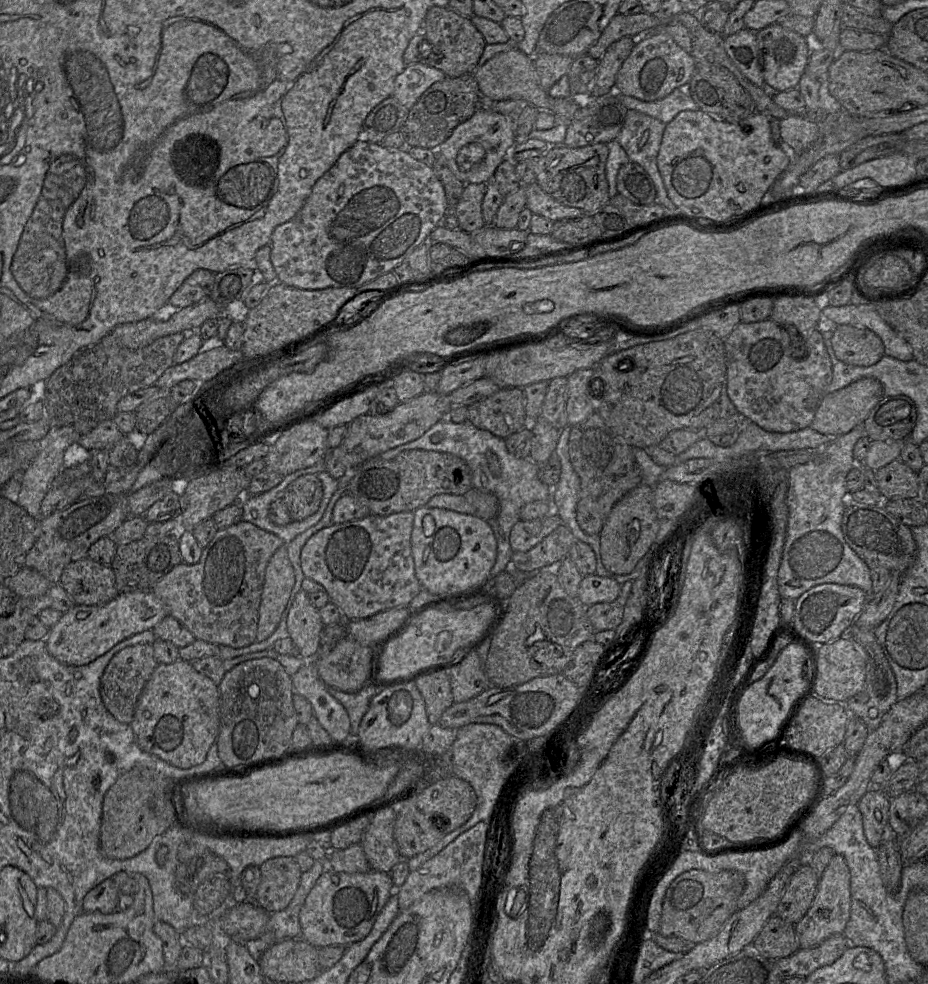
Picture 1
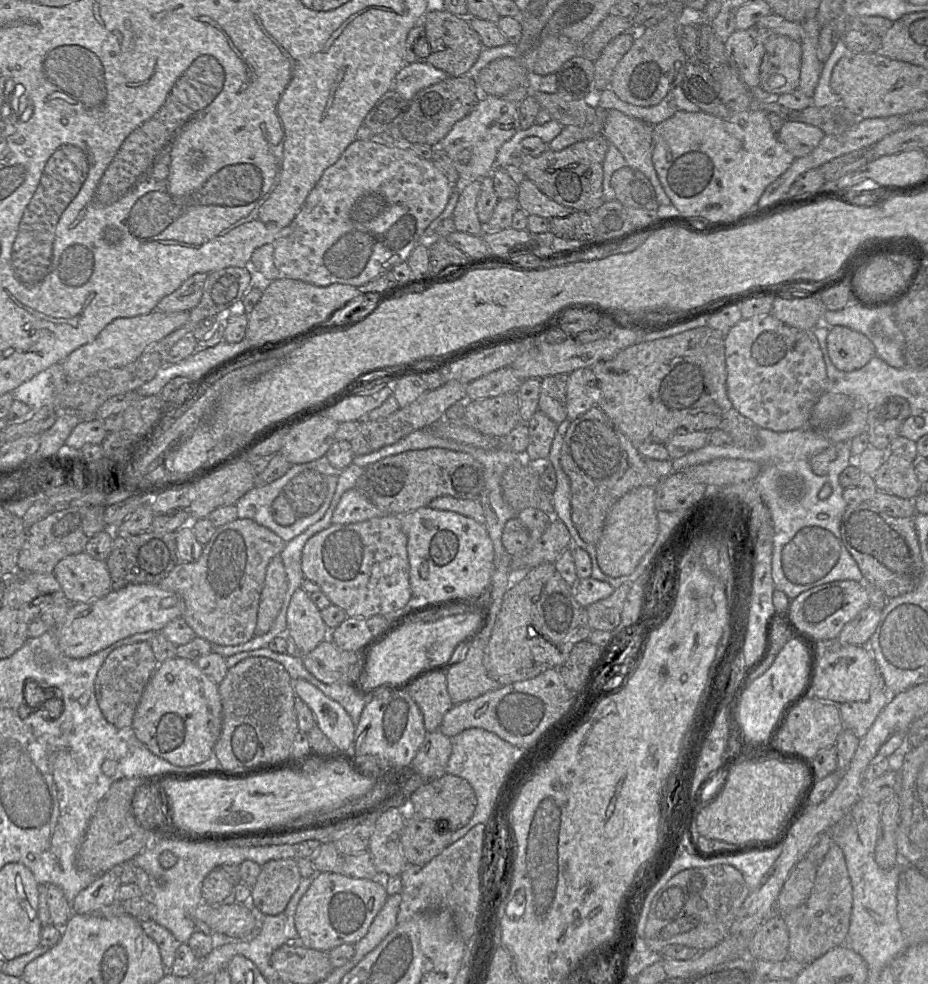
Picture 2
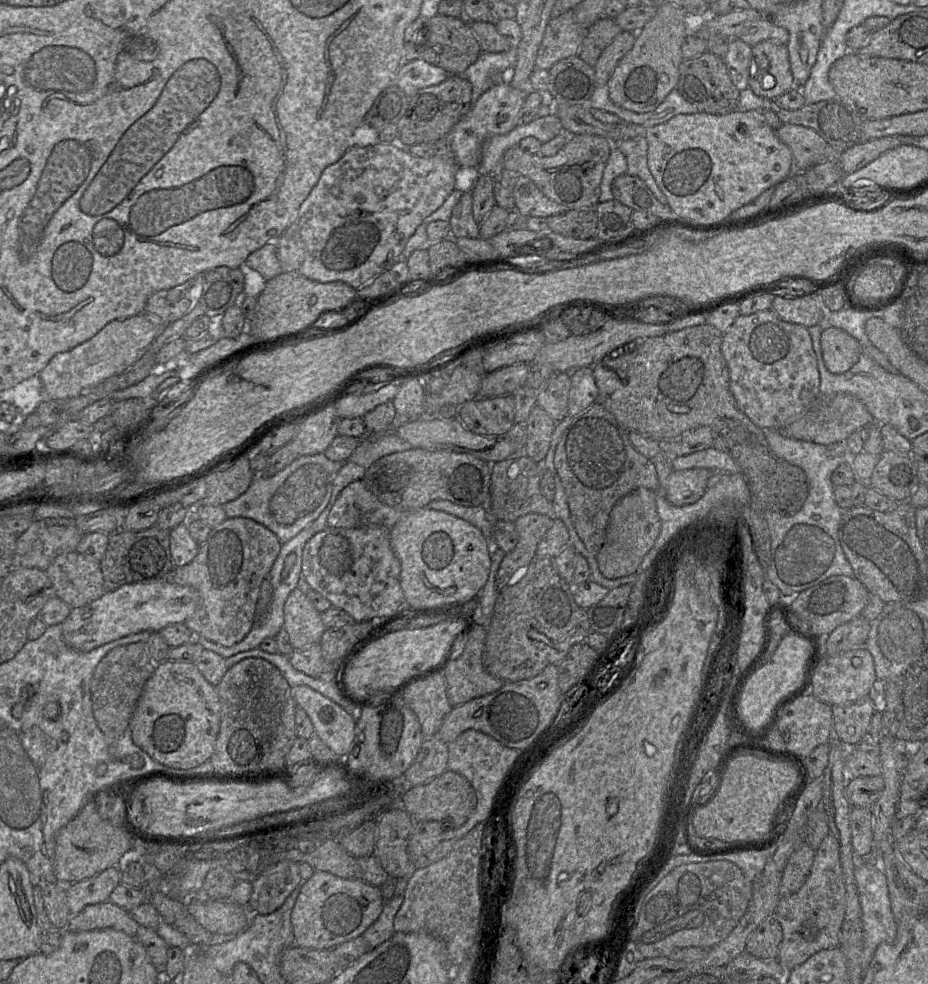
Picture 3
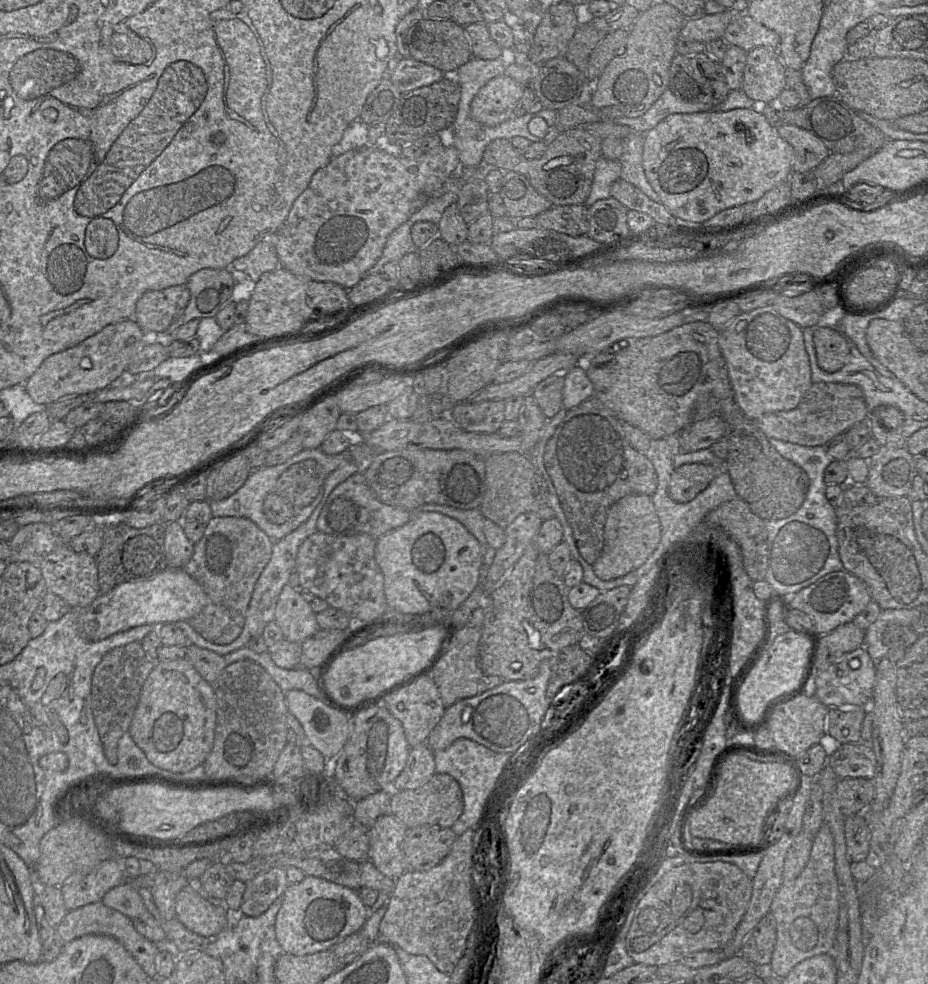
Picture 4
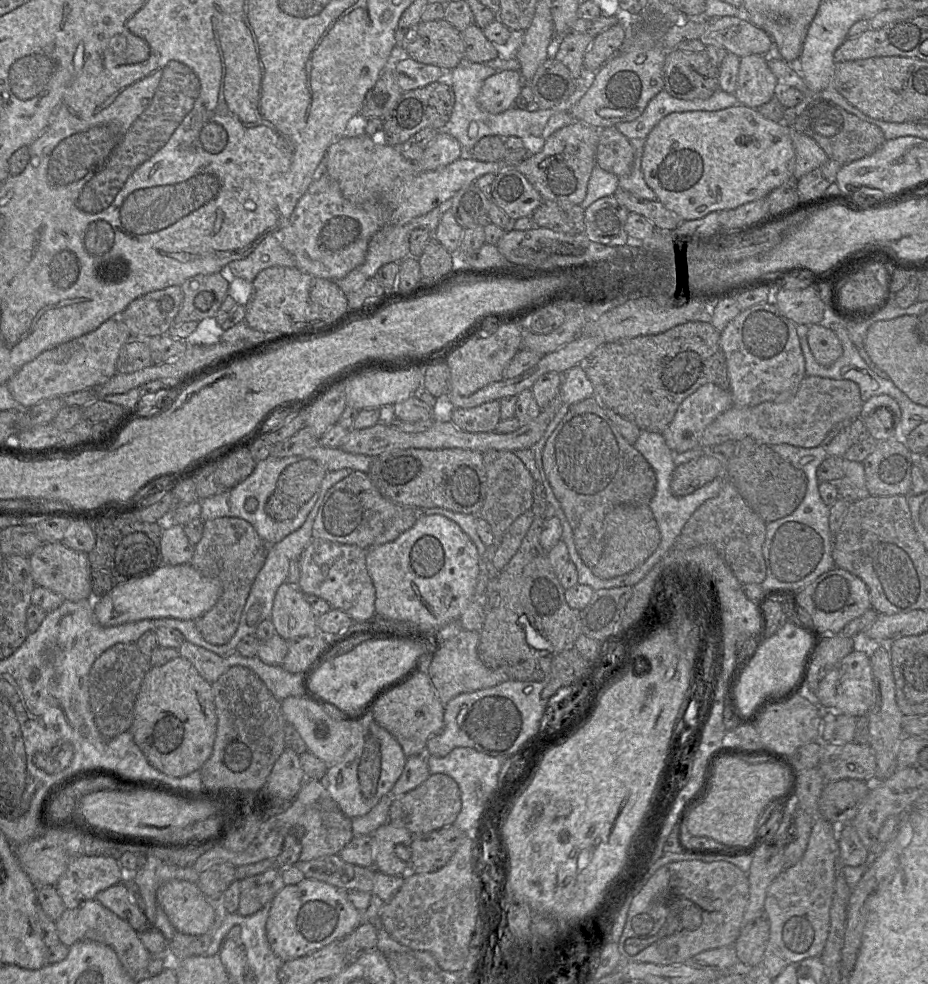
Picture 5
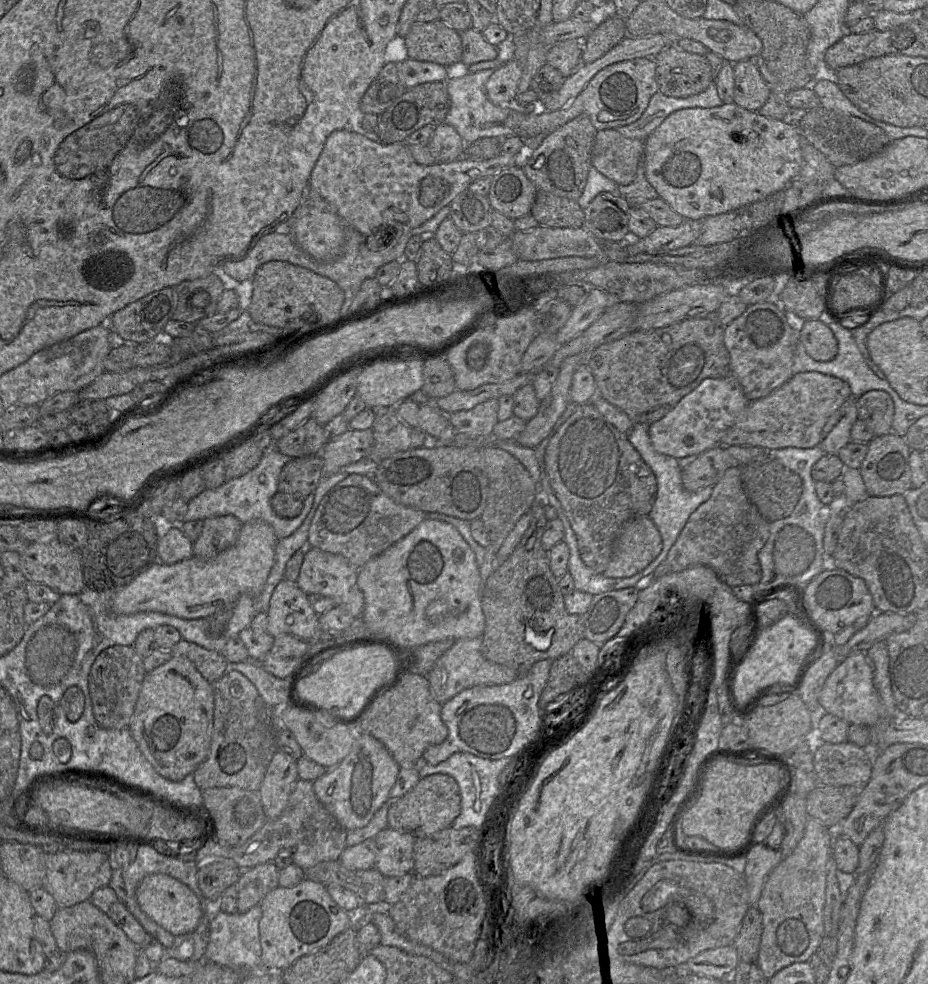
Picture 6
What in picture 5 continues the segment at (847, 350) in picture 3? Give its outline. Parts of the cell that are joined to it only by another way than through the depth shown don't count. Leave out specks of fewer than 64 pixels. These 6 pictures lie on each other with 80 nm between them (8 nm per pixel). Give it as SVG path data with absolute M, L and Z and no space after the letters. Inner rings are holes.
M821 324L809 326L807 341L817 363L831 366L843 353L843 347L836 333Z

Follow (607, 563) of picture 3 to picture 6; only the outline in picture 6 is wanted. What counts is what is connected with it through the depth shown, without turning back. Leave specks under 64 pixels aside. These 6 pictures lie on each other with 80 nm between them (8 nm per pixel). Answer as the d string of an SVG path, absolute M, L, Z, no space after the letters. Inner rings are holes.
M648 515L634 517L620 529L610 562L602 575L607 578L633 576L659 554L661 546L661 535Z

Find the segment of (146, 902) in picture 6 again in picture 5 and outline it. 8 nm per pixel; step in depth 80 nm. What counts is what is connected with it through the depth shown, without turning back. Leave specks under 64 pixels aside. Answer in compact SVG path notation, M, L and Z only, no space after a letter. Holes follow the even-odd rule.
M167 881L158 888L156 898L179 933L205 934L216 919L215 901L205 897L196 883Z

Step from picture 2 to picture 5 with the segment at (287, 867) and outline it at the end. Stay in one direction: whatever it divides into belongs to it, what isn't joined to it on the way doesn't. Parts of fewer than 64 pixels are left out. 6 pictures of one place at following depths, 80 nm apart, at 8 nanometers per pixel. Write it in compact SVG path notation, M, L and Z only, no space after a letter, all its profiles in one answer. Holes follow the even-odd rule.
M279 867L241 880L239 905L236 914L250 916L256 913L266 903L271 902L284 886Z

